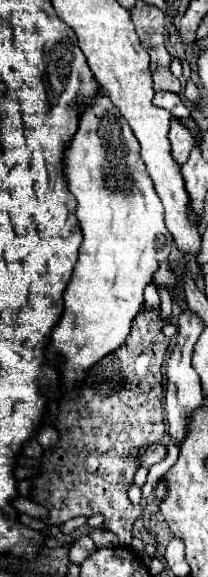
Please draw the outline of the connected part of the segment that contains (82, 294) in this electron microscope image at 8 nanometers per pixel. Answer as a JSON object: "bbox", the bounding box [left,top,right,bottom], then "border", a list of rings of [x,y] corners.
{"bbox":[48,92,172,388],"border":[[[96,92],[78,118],[78,130],[64,150],[64,178],[68,180],[68,190],[72,190],[72,196],[76,198],[76,218],[84,240],[72,280],[64,292],[64,312],[52,330],[52,350],[48,350],[48,354],[52,358],[64,358],[60,366],[60,382],[62,386],[72,388],[102,356],[124,344],[132,320],[144,304],[144,286],[152,280],[158,260],[166,260],[172,250],[172,236],[164,226],[164,206],[160,196],[156,194],[152,178],[140,158],[140,144],[124,116],[118,116],[116,106],[112,106],[112,100],[104,92]]]}

